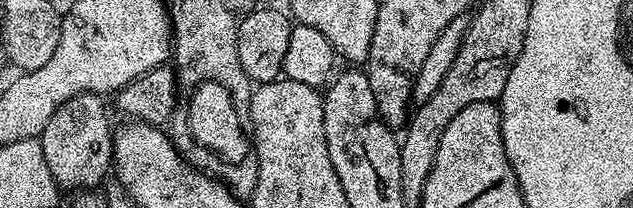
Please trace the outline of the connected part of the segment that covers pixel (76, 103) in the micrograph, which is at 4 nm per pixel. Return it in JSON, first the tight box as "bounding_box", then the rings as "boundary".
{"bounding_box":[38,93,115,190],"boundary":[[[78,93],[53,111],[53,119],[45,123],[45,131],[38,137],[45,151],[45,163],[49,163],[60,190],[94,189],[102,186],[112,172],[115,139],[103,101],[98,93]]]}

